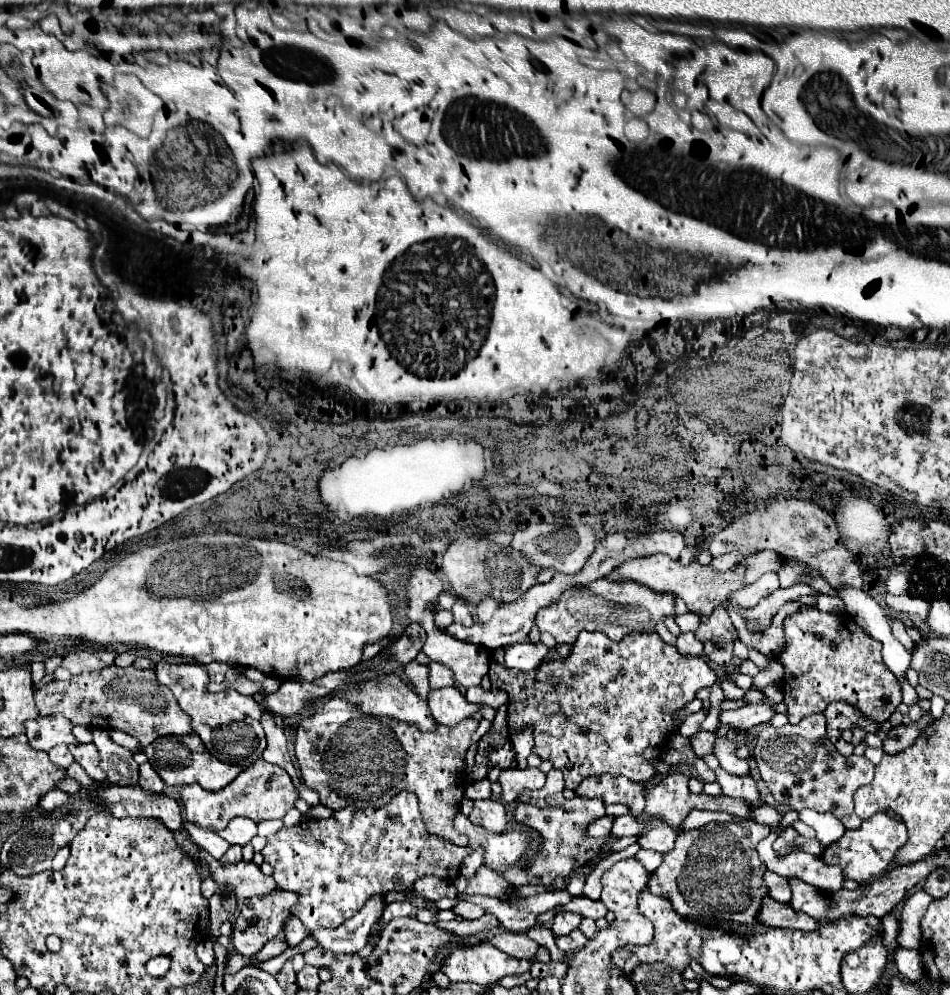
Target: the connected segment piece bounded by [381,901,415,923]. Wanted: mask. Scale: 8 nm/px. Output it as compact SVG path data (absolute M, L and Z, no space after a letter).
M393 901L393 903L389 903L387 907L385 907L385 911L383 911L383 921L385 923L389 923L389 919L395 919L395 917L409 917L409 915L413 915L415 911L409 907L409 903L407 901Z

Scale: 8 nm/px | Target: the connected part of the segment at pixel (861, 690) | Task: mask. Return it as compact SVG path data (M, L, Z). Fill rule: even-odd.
M803 605L785 619L787 647L779 655L785 667L785 705L789 723L823 713L833 701L845 701L877 723L889 721L901 703L901 687L881 659L881 643L867 635L849 613L821 613L813 605Z

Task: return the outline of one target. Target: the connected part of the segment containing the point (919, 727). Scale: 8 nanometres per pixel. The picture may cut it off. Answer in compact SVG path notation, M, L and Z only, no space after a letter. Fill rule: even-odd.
M923 713L921 721L919 721L917 725L911 723L909 727L905 727L905 725L893 727L893 729L889 731L887 739L883 741L883 751L885 751L887 755L897 755L897 753L905 751L907 747L911 747L911 745L915 743L915 739L921 735L921 731L923 731L931 721L933 721L931 713Z

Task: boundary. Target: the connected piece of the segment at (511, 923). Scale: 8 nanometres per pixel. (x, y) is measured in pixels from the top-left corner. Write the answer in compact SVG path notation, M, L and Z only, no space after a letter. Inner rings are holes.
M551 891L536 896L523 897L518 901L501 900L489 896L458 893L459 900L469 901L494 914L505 929L511 932L526 933L535 926L537 917L559 905L565 905L573 895L565 891Z

